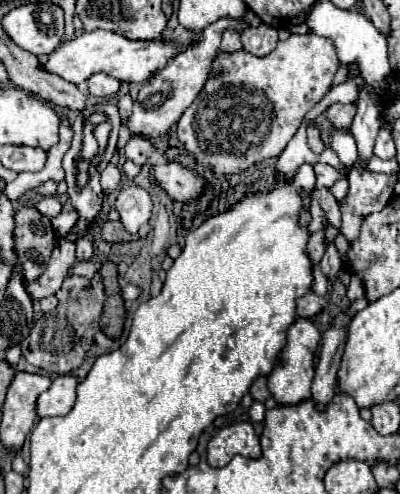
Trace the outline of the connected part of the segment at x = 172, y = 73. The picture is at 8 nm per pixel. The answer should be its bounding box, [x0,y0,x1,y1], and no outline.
[127,19,247,137]

